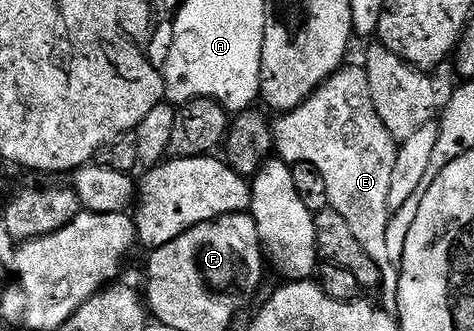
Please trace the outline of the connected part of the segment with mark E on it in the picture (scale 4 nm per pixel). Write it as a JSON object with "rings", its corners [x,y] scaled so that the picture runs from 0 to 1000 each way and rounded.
{"rings":[[[726,193],[686,251],[677,251],[669,263],[669,275],[660,275],[660,287],[652,287],[652,299],[643,299],[643,311],[635,311],[618,335],[582,350],[572,381],[572,405],[580,423],[578,459],[584,465],[586,483],[608,492],[652,492],[660,505],[669,505],[669,517],[677,517],[677,541],[686,541],[686,565],[694,577],[694,622],[711,637],[711,650],[719,650],[719,662],[728,662],[728,674],[736,674],[736,698],[745,698],[745,710],[753,719],[753,734],[762,734],[762,746],[770,746],[770,770],[778,770],[778,782],[787,782],[787,795],[795,795],[800,810],[800,870],[795,876],[797,918],[810,940],[833,952],[842,943],[842,918],[838,915],[838,891],[829,870],[829,834],[823,825],[821,770],[812,761],[812,698],[821,698],[821,662],[825,644],[819,634],[821,613],[821,541],[829,529],[829,492],[833,489],[835,429],[825,423],[823,402],[812,396],[812,384],[804,372],[804,360],[795,347],[795,335],[787,323],[787,299],[778,287],[778,239],[774,236],[774,211],[764,193],[741,196]]]}

